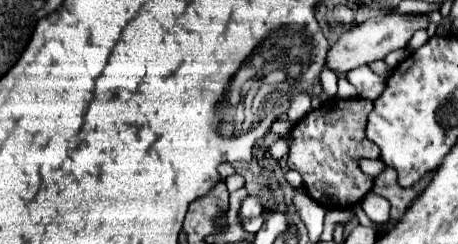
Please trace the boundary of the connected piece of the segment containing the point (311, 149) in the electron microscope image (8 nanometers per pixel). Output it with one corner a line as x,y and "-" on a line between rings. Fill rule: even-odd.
332,99
332,101
326,101
324,105
320,105
318,109
312,109
292,129
288,165
290,165
290,169
296,169
298,173
302,173
306,193
326,209
348,209
350,205
358,203
372,187
372,177
364,175
358,167
360,157
368,157
368,159
380,157
380,149
370,139
366,139
366,133
364,133
370,111
372,111
372,101
368,101
368,99
348,99
348,101

